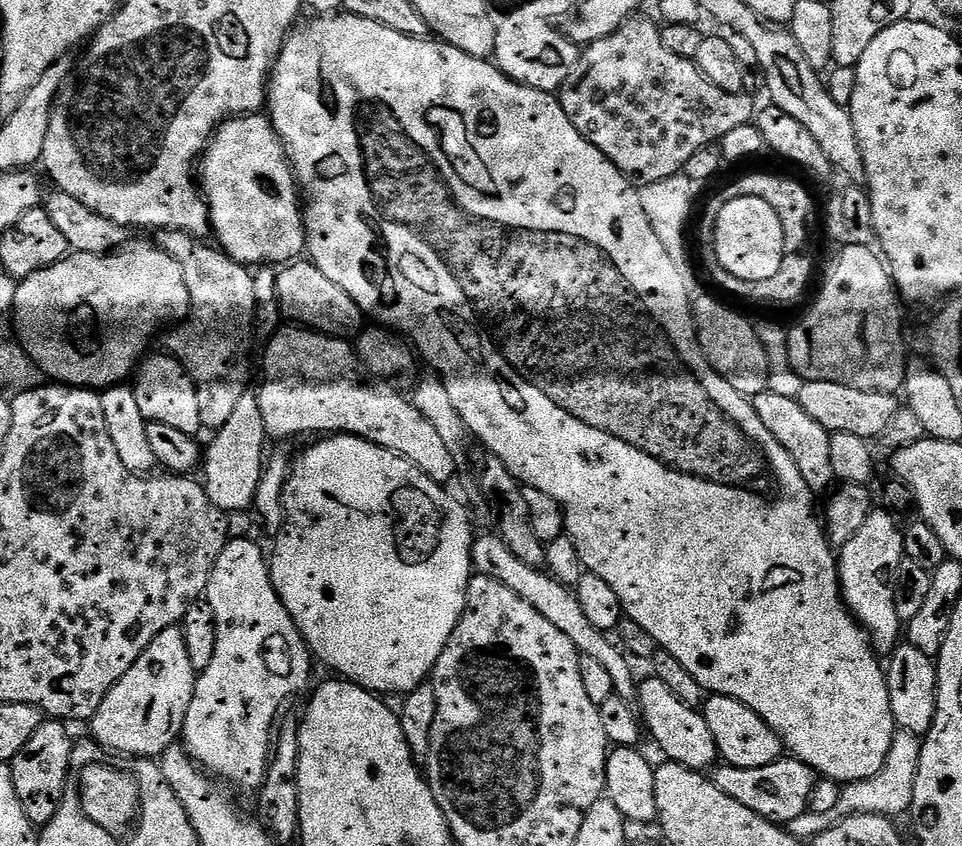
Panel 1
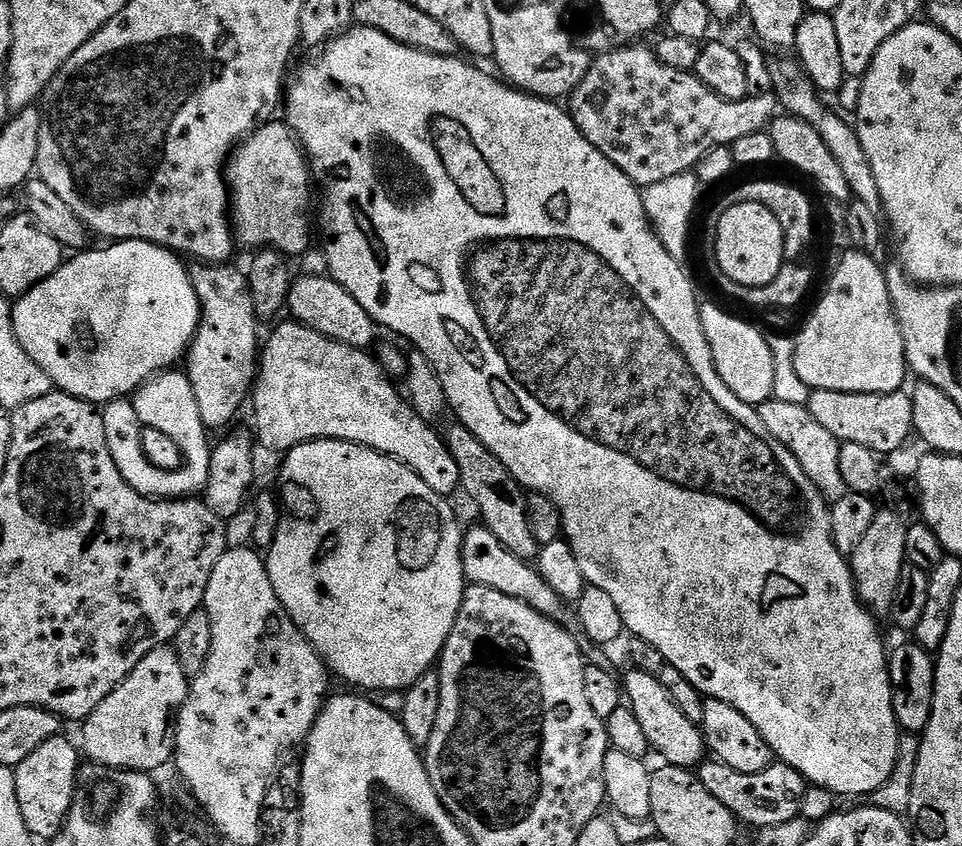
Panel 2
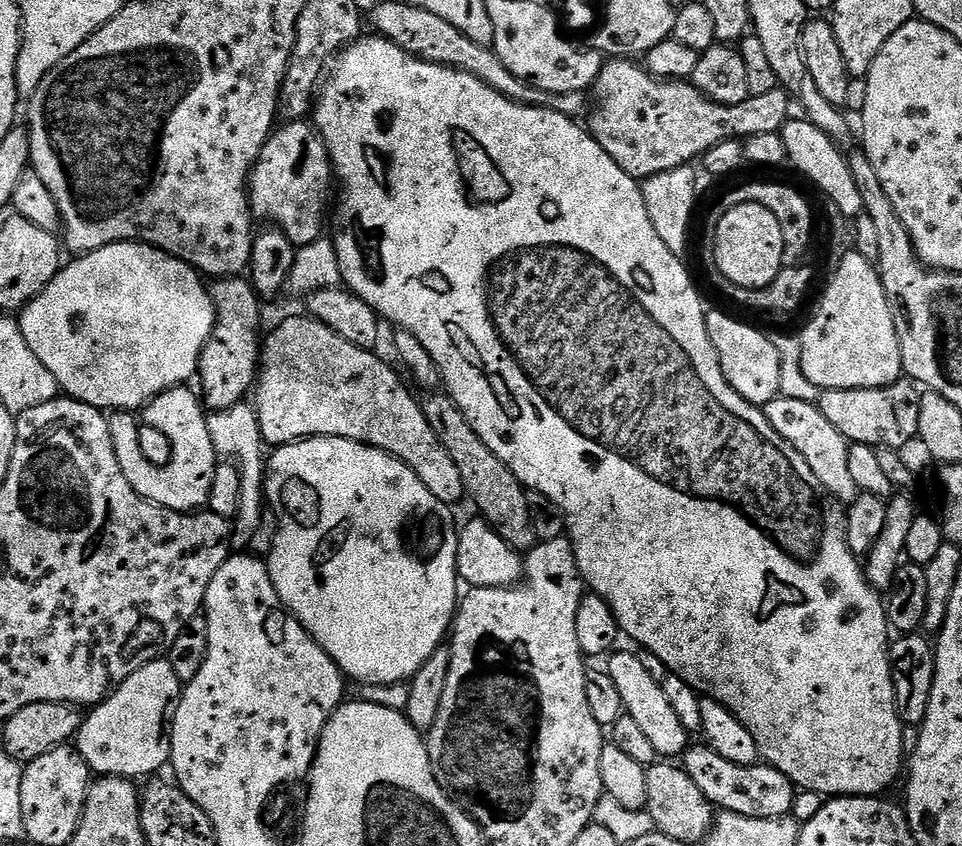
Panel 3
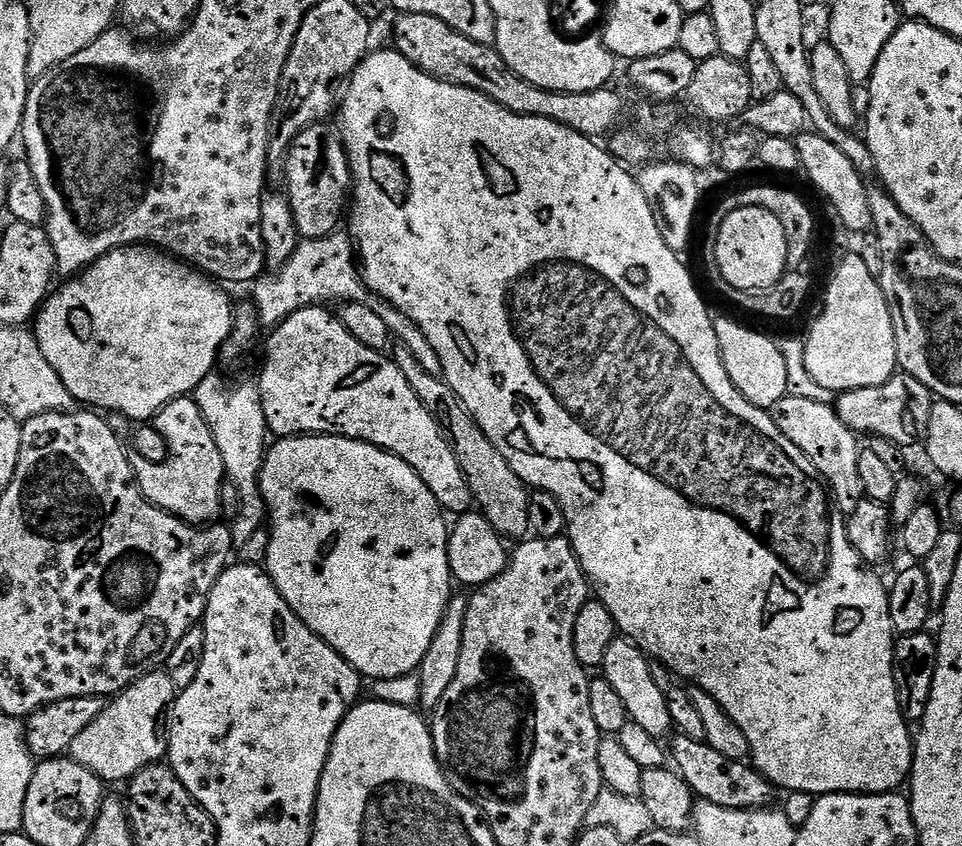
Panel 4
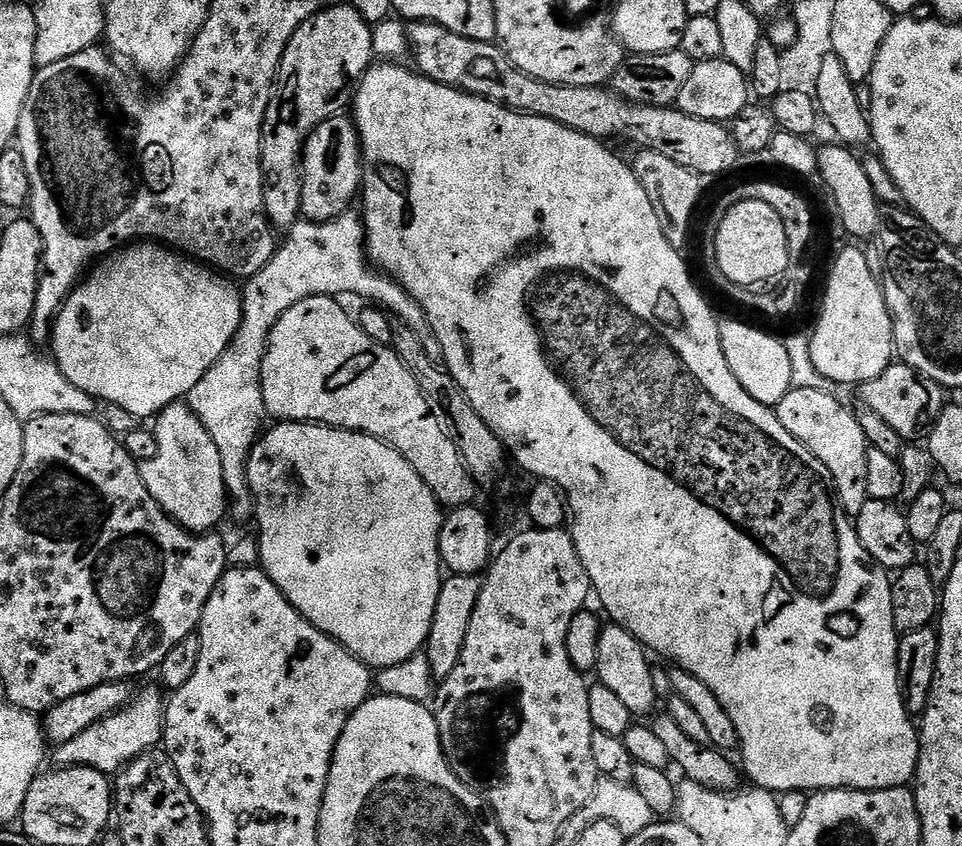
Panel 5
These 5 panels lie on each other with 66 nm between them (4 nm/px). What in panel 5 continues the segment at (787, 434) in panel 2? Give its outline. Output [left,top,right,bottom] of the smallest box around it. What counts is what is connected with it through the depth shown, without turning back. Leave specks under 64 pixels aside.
[774,388,869,514]

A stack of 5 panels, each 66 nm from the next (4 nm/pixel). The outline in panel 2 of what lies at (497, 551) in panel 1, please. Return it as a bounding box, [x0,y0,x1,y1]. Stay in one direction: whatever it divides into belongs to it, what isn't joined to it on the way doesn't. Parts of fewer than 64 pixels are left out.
[462,526,613,672]

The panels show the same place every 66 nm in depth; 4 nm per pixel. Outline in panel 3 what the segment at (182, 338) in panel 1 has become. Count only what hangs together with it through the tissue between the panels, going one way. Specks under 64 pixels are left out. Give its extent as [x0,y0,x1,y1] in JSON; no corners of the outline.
[198,278,262,412]

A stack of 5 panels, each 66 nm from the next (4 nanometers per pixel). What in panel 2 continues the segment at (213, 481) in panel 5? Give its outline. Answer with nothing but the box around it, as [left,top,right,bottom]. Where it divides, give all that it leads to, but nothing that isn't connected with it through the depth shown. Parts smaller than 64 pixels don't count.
[100,370,213,500]

